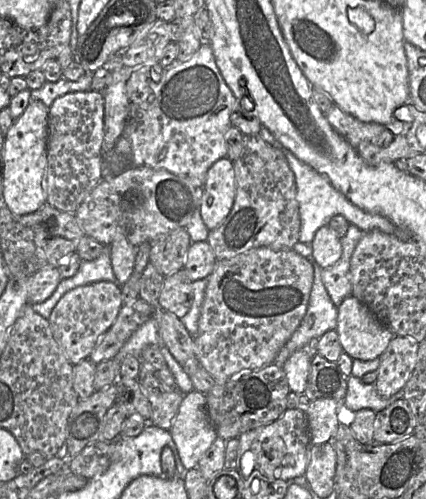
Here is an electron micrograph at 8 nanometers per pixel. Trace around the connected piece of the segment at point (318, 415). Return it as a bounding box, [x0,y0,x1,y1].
[306,398,340,444]

